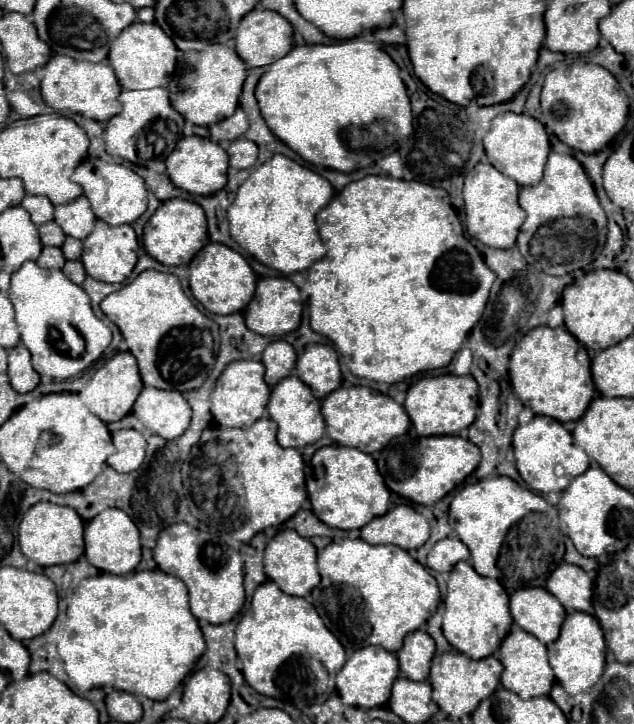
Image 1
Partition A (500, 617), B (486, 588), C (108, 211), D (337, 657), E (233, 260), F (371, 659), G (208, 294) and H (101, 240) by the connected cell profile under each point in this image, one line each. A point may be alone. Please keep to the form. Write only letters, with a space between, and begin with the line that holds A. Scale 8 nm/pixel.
A B
C
D
E G
F
H

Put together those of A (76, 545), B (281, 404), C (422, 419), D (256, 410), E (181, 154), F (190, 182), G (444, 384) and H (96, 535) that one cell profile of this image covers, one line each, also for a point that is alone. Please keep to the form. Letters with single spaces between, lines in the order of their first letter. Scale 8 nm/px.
A
B
C G
D
E F
H

